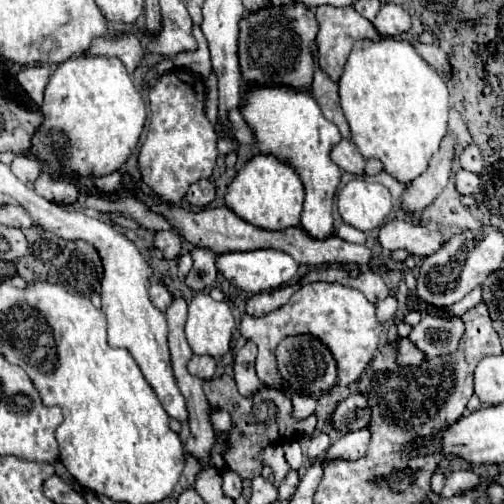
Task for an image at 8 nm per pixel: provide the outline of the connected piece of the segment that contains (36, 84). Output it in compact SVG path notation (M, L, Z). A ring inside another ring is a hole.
M37 64L37 66L23 66L17 74L17 82L25 88L25 92L31 96L31 100L41 106L43 104L43 92L51 76L51 68L48 64Z

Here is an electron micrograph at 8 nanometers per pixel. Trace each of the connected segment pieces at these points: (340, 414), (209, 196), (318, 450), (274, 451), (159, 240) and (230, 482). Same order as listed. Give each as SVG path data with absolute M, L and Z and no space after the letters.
M355 394L339 402L337 410L333 412L331 424L345 434L347 430L359 430L367 426L369 420L371 420L371 408L367 404L367 398L363 394Z
M199 180L195 182L189 190L187 190L187 196L185 196L193 206L199 206L199 208L205 208L207 204L213 202L215 198L215 186L209 182L209 180Z
M325 432L313 436L311 446L309 446L309 460L319 458L319 454L323 454L323 450L327 450L327 446L329 446L329 436Z
M267 446L267 450L263 450L263 464L273 468L273 472L275 472L273 486L279 488L279 484L285 480L287 472L291 470L285 456L283 456L283 450L279 450L279 446Z
M175 230L157 232L153 238L153 244L163 252L165 260L173 260L181 254L181 236Z
M233 470L223 472L223 492L233 500L241 496L241 476L235 474Z

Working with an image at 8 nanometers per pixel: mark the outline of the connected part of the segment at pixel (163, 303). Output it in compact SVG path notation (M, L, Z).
M153 282L153 284L149 286L149 298L151 298L153 306L159 308L161 312L165 312L165 310L169 308L169 304L171 304L171 296L169 296L167 288L161 286L161 284L157 284L157 282Z

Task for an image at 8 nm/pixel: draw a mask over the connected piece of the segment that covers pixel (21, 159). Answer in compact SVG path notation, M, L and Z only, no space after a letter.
M17 156L13 162L11 162L11 170L13 174L21 180L21 182L33 182L37 180L37 176L43 172L41 164L31 160L31 158L25 158L25 156Z

